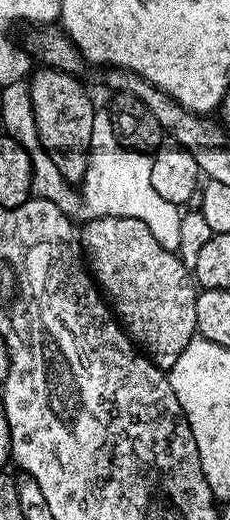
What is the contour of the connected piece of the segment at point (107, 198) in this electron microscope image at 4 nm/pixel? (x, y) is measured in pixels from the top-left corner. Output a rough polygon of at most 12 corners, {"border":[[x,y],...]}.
{"border":[[94,115],[82,218],[134,217],[177,251],[183,213],[151,187],[152,156]]}

